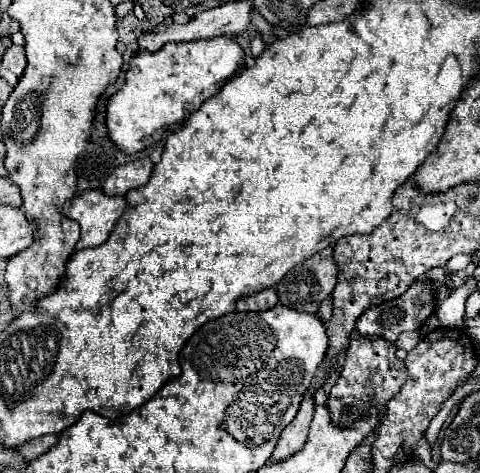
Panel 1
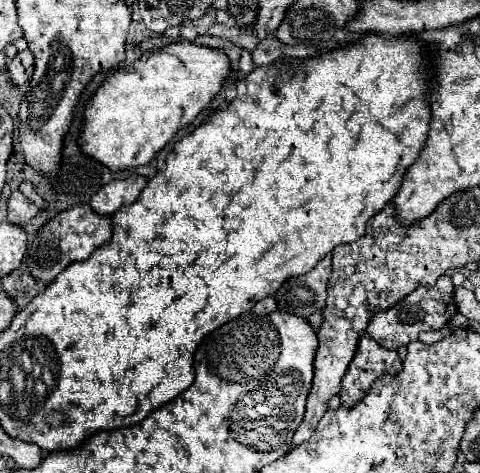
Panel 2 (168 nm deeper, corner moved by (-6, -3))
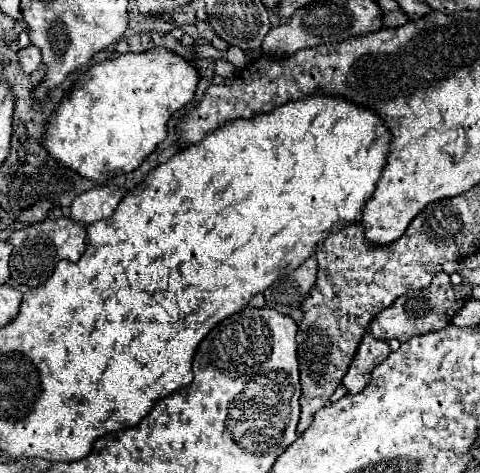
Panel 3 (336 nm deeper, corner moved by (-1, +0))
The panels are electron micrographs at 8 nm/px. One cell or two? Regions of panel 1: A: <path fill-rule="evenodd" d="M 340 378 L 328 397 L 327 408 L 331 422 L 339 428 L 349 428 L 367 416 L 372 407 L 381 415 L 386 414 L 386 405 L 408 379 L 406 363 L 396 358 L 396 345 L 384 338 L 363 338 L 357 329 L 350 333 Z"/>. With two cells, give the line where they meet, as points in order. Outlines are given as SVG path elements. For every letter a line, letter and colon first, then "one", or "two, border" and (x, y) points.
A: one

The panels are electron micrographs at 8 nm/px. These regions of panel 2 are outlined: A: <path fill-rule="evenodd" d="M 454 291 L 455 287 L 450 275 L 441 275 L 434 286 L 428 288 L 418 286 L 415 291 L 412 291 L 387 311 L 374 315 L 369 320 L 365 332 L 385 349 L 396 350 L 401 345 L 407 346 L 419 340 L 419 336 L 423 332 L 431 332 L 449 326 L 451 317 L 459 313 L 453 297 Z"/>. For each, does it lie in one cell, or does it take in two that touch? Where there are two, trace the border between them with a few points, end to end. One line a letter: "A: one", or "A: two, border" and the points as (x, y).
A: one

